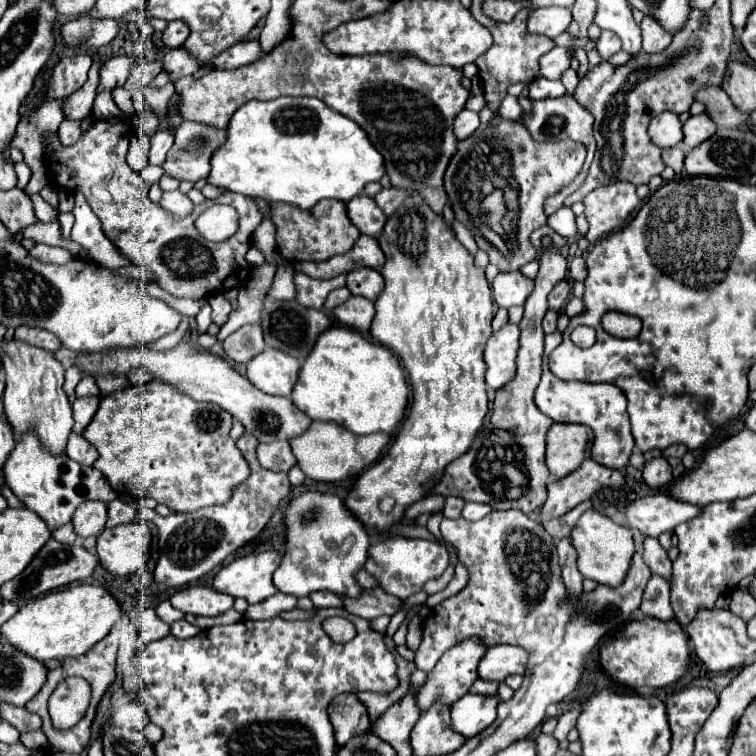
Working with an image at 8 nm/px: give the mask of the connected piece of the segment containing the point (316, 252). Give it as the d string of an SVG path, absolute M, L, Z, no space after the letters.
M259 198L251 200L257 204L261 214L269 216L277 226L277 252L287 262L305 262L309 258L313 262L321 262L335 254L345 254L361 236L357 226L349 220L347 206L341 204L341 200L321 200L321 204L315 204L311 210L301 210L283 202L267 202Z

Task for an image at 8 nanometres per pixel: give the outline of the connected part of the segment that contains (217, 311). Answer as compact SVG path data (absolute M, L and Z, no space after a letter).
M221 292L211 294L211 296L207 298L207 302L209 302L209 304L211 304L211 308L213 308L213 322L221 326L221 324L227 320L229 312L231 312L231 304L223 298L223 294L221 294Z

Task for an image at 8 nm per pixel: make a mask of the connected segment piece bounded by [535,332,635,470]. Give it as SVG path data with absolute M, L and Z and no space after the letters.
M553 332L545 336L545 354L543 354L543 376L535 390L537 408L547 414L553 422L569 422L569 424L585 424L593 430L591 458L601 466L613 470L625 470L629 464L631 450L635 446L631 430L629 430L629 414L627 414L627 398L613 384L591 384L591 382L563 382L553 376L549 370L549 354L561 342L561 332Z

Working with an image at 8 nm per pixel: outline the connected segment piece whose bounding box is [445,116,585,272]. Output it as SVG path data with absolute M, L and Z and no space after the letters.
M495 118L491 124L483 124L469 136L469 140L459 142L459 150L449 162L445 172L445 192L449 196L449 204L455 212L455 218L465 224L479 246L479 250L487 252L489 262L499 268L499 272L513 272L531 262L537 254L529 244L529 236L539 226L545 226L547 216L543 214L543 204L549 196L557 194L563 186L567 186L585 162L585 146L573 140L553 142L553 144L537 144L529 136L527 128L513 120Z

